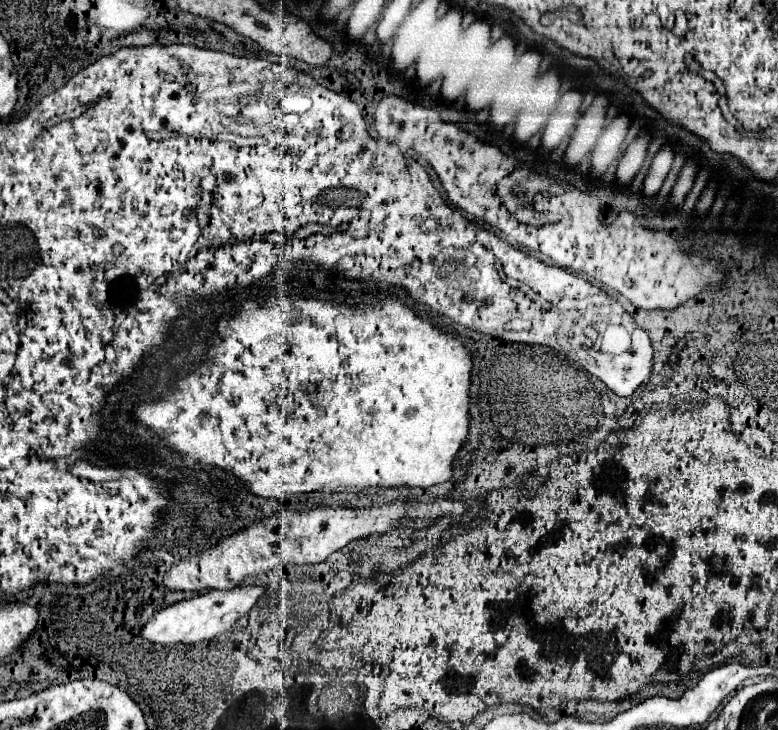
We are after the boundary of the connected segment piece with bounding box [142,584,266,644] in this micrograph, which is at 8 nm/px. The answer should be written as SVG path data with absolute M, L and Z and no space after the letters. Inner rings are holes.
M240 584L232 590L210 590L206 594L180 600L156 612L142 628L142 638L156 644L194 644L202 640L212 640L214 636L228 632L236 624L236 620L242 618L258 602L264 590L266 588L260 584Z

